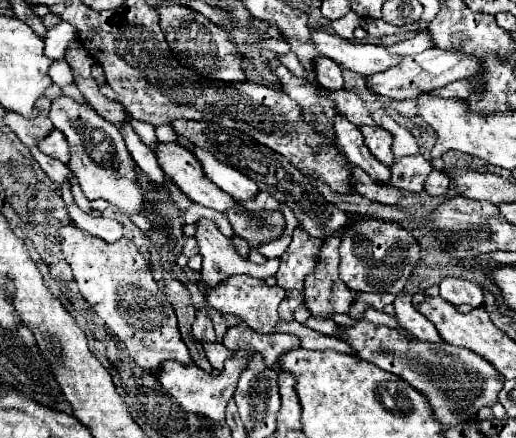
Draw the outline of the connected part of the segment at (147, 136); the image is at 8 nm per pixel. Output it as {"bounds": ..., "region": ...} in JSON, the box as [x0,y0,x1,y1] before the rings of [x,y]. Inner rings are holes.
{"bounds":[131,120,161,154],"region":[[[131,120],[131,126],[137,132],[137,136],[141,138],[141,142],[155,154],[155,148],[159,148],[159,144],[161,144],[155,136],[155,126],[143,124],[143,122],[137,122],[137,120]]]}

